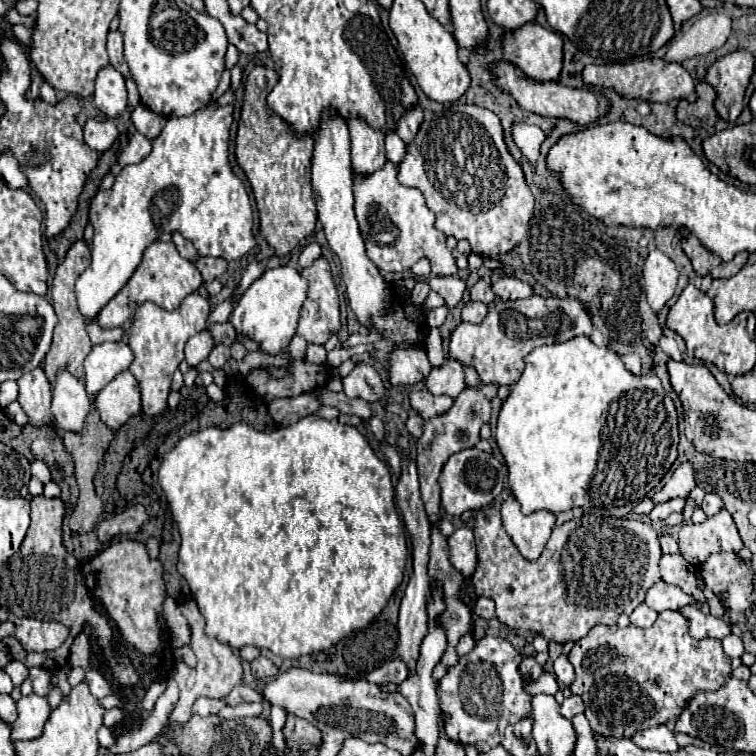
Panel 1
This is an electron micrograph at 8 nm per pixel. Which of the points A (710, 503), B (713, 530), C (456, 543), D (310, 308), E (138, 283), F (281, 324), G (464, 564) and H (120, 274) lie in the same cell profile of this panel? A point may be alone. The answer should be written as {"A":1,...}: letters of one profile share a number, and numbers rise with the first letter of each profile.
{"A":1,"B":2,"C":3,"D":4,"E":5,"F":6,"G":3,"H":7}

